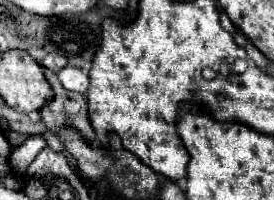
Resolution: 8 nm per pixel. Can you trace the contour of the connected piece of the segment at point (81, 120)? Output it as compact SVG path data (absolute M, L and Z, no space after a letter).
M43 68L47 82L53 88L53 98L43 104L39 110L41 122L45 124L47 130L57 130L63 124L75 126L93 146L97 144L97 134L91 126L91 120L87 118L87 100L83 94L75 94L69 90L63 90L63 84L59 82L57 74Z

